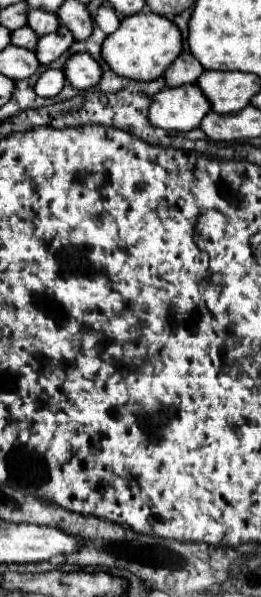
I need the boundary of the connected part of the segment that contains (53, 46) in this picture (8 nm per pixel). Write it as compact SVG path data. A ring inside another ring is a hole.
M61 26L57 32L45 34L45 36L39 38L35 54L37 54L37 58L39 58L41 64L51 64L63 52L67 52L73 42L75 42L75 38L71 38L71 32L63 30L63 26Z

